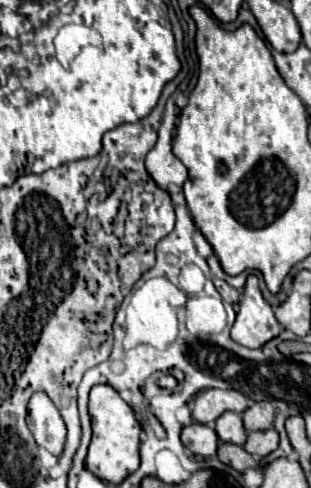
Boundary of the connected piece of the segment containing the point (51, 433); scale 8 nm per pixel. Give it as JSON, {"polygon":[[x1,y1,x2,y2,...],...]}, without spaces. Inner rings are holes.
{"polygon":[[46,392,32,394,28,402,28,428,34,434,38,446,50,450,54,456,62,454,66,440,66,426,58,408,46,396]]}

